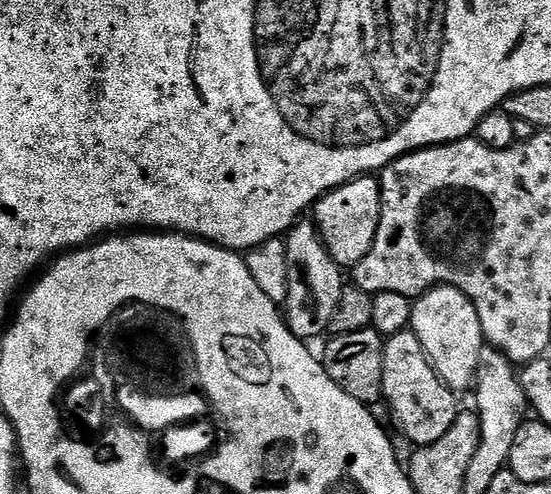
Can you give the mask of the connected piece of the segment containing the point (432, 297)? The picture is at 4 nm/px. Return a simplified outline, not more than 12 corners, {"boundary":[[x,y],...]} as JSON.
{"boundary":[[454,286],[414,301],[410,329],[436,374],[468,391],[485,345]]}

